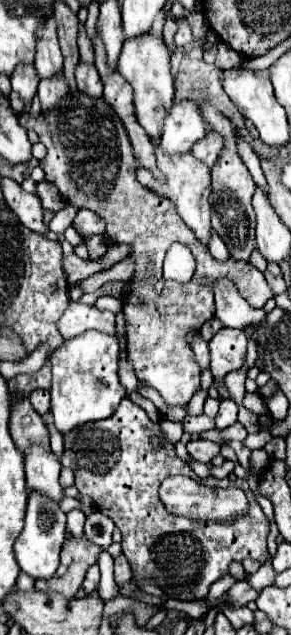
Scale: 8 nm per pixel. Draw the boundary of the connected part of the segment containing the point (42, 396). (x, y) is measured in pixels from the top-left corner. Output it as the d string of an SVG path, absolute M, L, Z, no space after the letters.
M33 391L29 395L29 403L39 415L45 415L49 411L49 393L47 391Z

